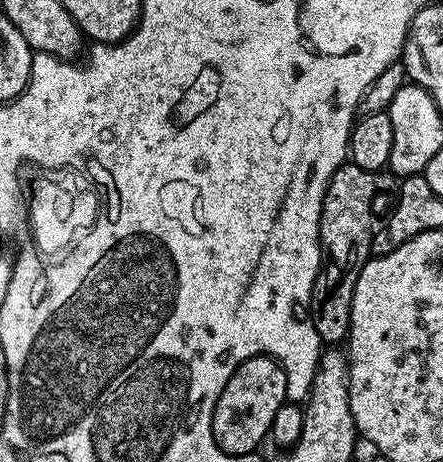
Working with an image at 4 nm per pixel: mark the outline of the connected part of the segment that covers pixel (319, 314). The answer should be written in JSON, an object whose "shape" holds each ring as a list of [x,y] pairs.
{"shape":[[[351,161],[342,163],[325,190],[321,210],[321,268],[317,271],[313,297],[313,324],[322,344],[341,345],[348,340],[351,301],[355,297],[355,281],[375,247],[373,231],[373,198],[377,195],[378,176],[359,169]]]}

